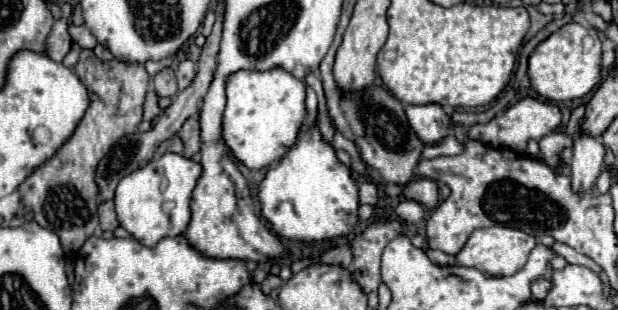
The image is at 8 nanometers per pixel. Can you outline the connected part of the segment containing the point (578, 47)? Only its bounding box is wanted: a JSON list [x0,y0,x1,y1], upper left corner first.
[529,22,601,102]

